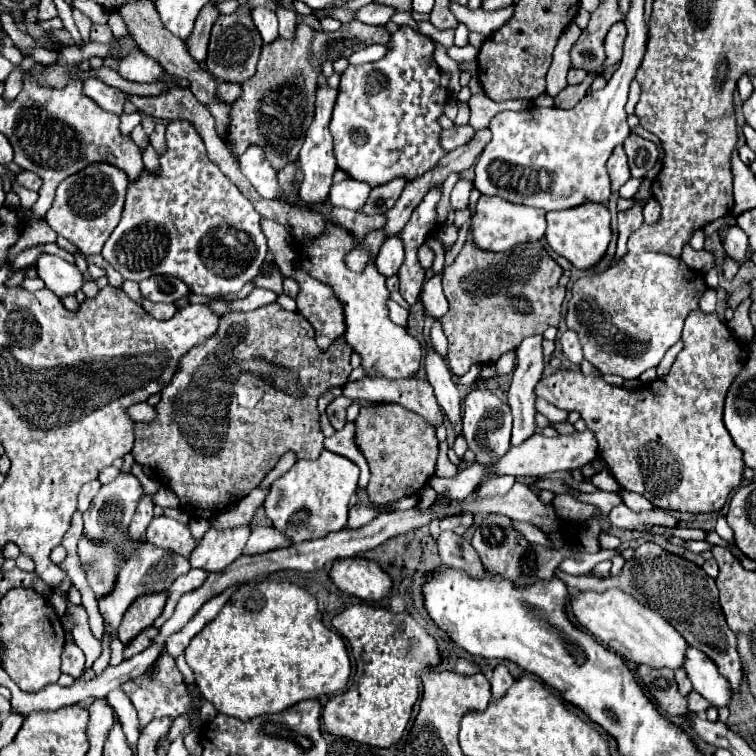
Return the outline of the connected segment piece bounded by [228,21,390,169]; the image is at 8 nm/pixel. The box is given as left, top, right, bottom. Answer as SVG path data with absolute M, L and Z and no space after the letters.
M360 21L344 23L334 33L314 31L306 23L298 23L292 39L278 37L264 45L256 75L248 79L248 83L242 83L244 93L232 103L232 131L228 131L228 135L232 135L232 143L236 143L236 155L244 153L250 145L260 145L274 169L298 159L298 151L314 119L322 63L350 57L354 51L372 43L384 45L388 39L390 33L384 27L372 27Z

